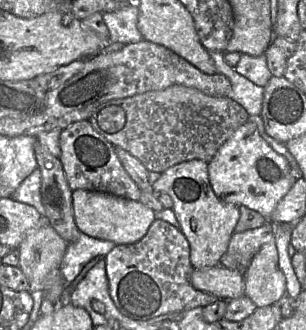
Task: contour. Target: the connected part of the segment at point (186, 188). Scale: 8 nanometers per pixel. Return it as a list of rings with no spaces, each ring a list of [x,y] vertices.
[[[190,160],[174,165],[161,173],[150,185],[151,191],[167,193],[173,202],[172,210],[190,246],[193,269],[210,268],[220,264],[235,232],[240,213],[238,206],[222,202],[214,193],[208,176],[208,165],[202,160]]]

